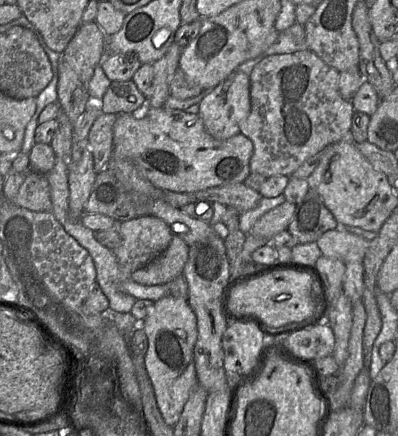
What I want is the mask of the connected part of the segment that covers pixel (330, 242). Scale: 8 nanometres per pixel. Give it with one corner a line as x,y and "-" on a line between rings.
339,224
339,228
329,230
317,239
322,254
344,263
356,260
363,262
370,240
343,230
341,226

